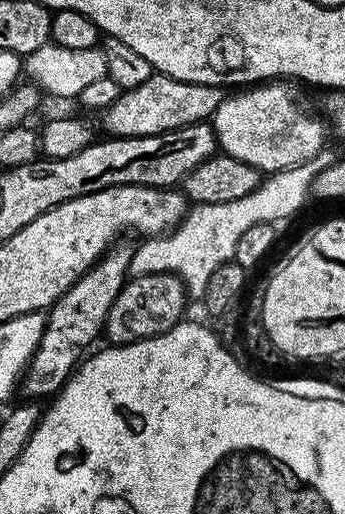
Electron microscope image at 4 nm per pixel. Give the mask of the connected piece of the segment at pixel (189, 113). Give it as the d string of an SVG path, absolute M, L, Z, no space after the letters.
M154 72L153 76L147 79L147 83L139 83L139 87L124 90L119 95L119 99L115 99L115 103L111 103L111 107L104 110L105 129L109 132L106 134L113 137L150 137L156 133L167 133L170 129L199 125L212 118L213 112L222 100L223 93L218 86L176 81L170 77L164 77L162 73Z

